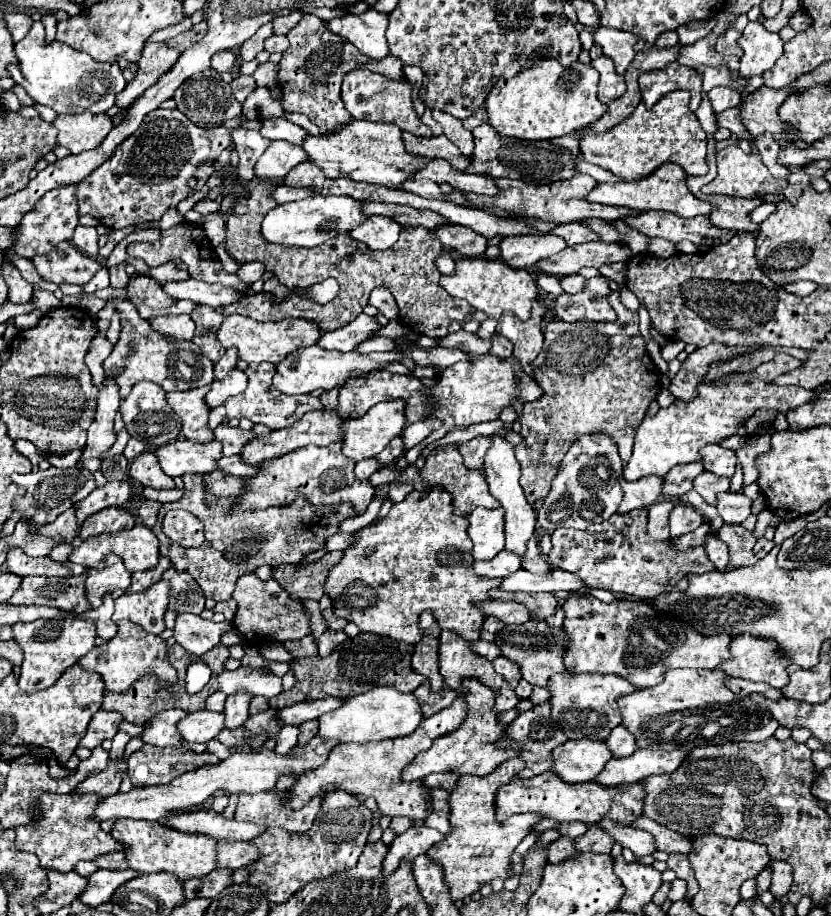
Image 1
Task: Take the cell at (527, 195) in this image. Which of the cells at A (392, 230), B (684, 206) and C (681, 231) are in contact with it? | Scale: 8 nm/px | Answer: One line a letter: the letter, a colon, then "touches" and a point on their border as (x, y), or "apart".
A: apart
B: touches (608, 204)
C: touches (634, 217)

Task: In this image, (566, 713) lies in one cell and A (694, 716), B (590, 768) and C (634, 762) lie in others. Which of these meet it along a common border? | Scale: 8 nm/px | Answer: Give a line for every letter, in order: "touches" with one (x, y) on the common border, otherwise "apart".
A: touches (619, 707)
B: touches (587, 738)
C: apart

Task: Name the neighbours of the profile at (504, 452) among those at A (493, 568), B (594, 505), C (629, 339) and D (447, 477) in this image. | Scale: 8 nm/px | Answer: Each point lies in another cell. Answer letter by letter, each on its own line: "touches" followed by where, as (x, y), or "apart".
A: touches (514, 551)
B: touches (536, 516)
C: touches (519, 478)
D: touches (489, 489)

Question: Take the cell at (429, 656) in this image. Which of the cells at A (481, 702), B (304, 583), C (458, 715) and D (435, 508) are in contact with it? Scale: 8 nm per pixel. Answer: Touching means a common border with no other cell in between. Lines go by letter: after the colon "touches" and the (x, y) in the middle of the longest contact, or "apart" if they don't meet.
A: apart
B: apart
C: apart
D: touches (420, 626)

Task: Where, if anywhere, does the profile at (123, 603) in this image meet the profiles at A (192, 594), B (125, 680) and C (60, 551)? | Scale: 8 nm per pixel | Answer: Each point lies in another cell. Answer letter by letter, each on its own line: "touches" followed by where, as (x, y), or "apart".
A: touches (169, 591)
B: touches (140, 625)
C: apart

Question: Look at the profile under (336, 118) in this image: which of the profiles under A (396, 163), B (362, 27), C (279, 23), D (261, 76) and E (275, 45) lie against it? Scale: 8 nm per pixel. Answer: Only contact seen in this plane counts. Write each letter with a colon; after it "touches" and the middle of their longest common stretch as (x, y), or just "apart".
A: touches (337, 130)
B: touches (353, 44)
C: touches (294, 26)
D: touches (277, 74)
E: touches (288, 44)

